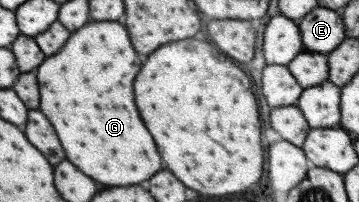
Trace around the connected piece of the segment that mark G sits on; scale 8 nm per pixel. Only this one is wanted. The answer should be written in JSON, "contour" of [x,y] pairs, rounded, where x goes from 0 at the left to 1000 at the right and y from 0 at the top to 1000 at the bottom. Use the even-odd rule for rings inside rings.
{"contour":[[[270,104],[214,144],[159,272],[131,282],[97,351],[109,421],[109,550],[148,619],[181,748],[181,787],[281,916],[393,906],[448,837],[448,787],[432,748],[426,688],[370,520],[365,411],[387,322],[393,302],[359,223],[354,153],[320,104]]]}

